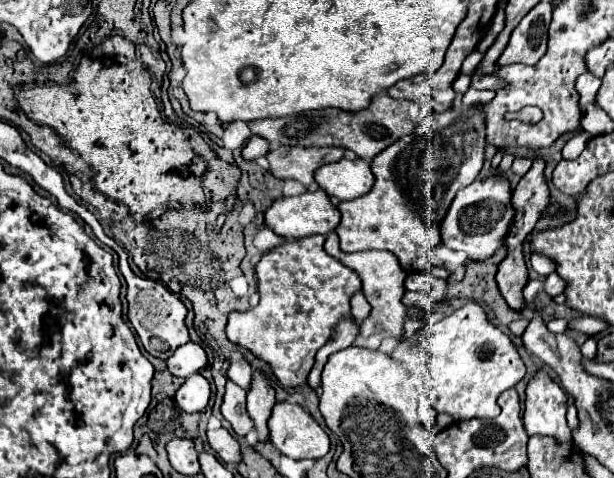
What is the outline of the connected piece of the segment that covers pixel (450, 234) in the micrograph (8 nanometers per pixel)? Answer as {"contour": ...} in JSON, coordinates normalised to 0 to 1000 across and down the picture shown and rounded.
{"contour":[[[800,366],[790,374],[774,374],[767,387],[751,395],[718,467],[721,513],[741,525],[757,525],[767,546],[790,546],[803,538],[822,513],[822,487],[829,487],[829,467],[836,467],[839,437],[832,429],[836,395],[819,366]]]}

